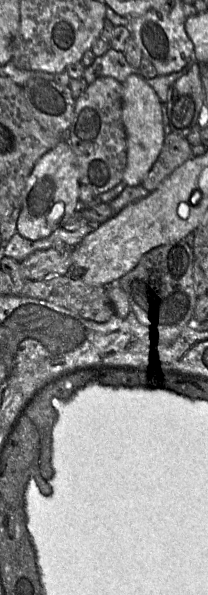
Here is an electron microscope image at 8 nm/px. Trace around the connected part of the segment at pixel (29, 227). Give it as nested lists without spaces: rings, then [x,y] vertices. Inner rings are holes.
[[[65,138],[34,165],[21,195],[17,233],[29,240],[39,240],[62,228],[79,209],[79,187],[76,158]]]

